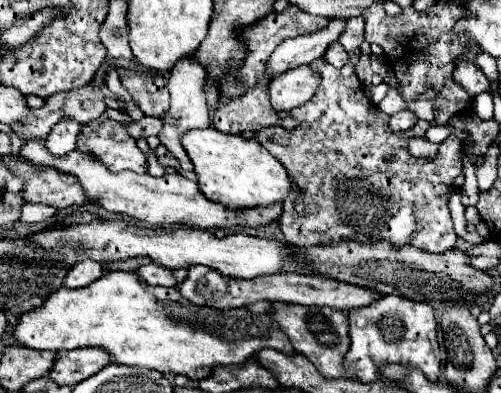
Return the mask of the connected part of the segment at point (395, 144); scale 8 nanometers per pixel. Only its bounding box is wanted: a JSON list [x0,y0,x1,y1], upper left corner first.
[256,18,462,254]

